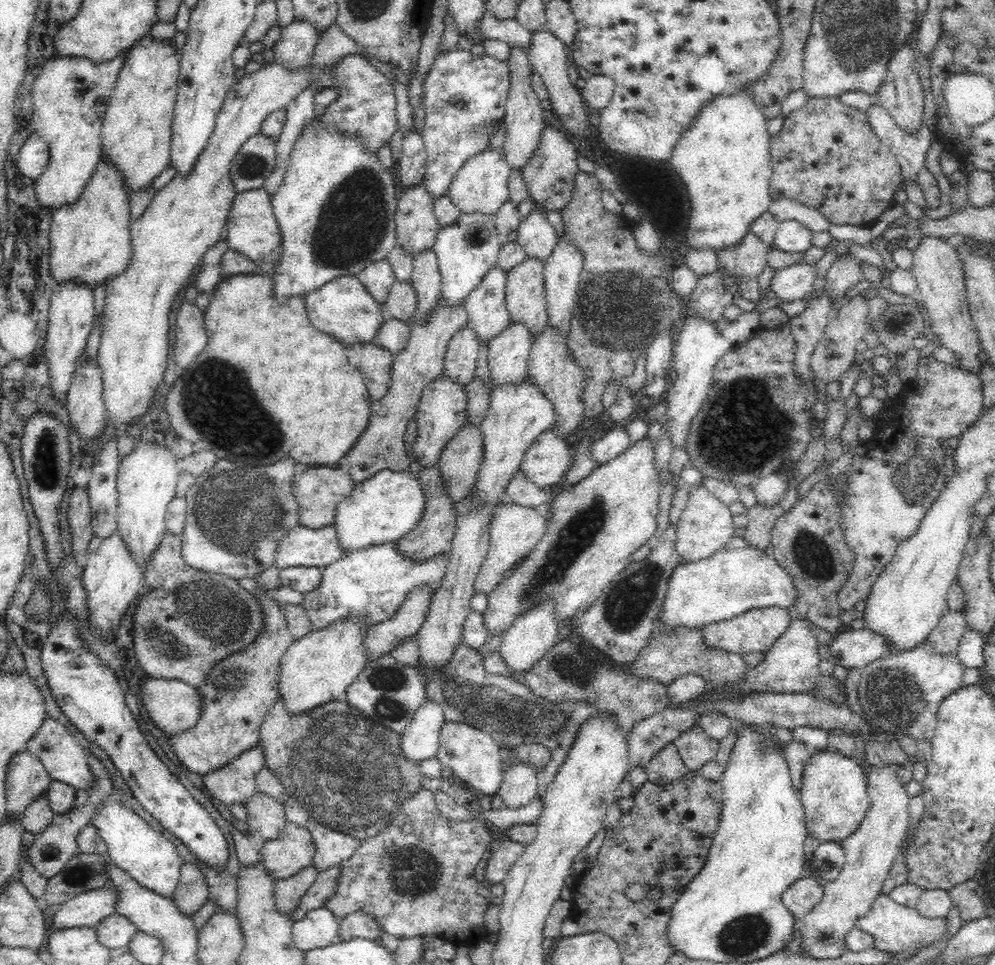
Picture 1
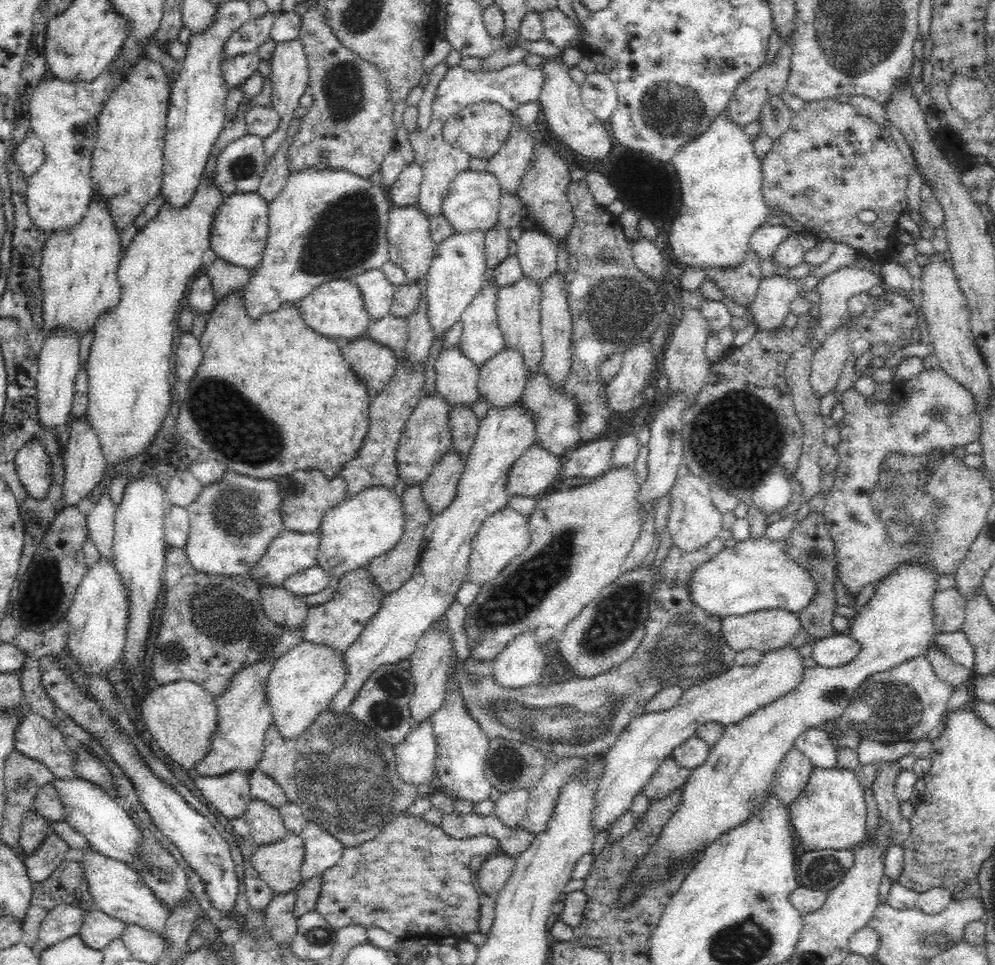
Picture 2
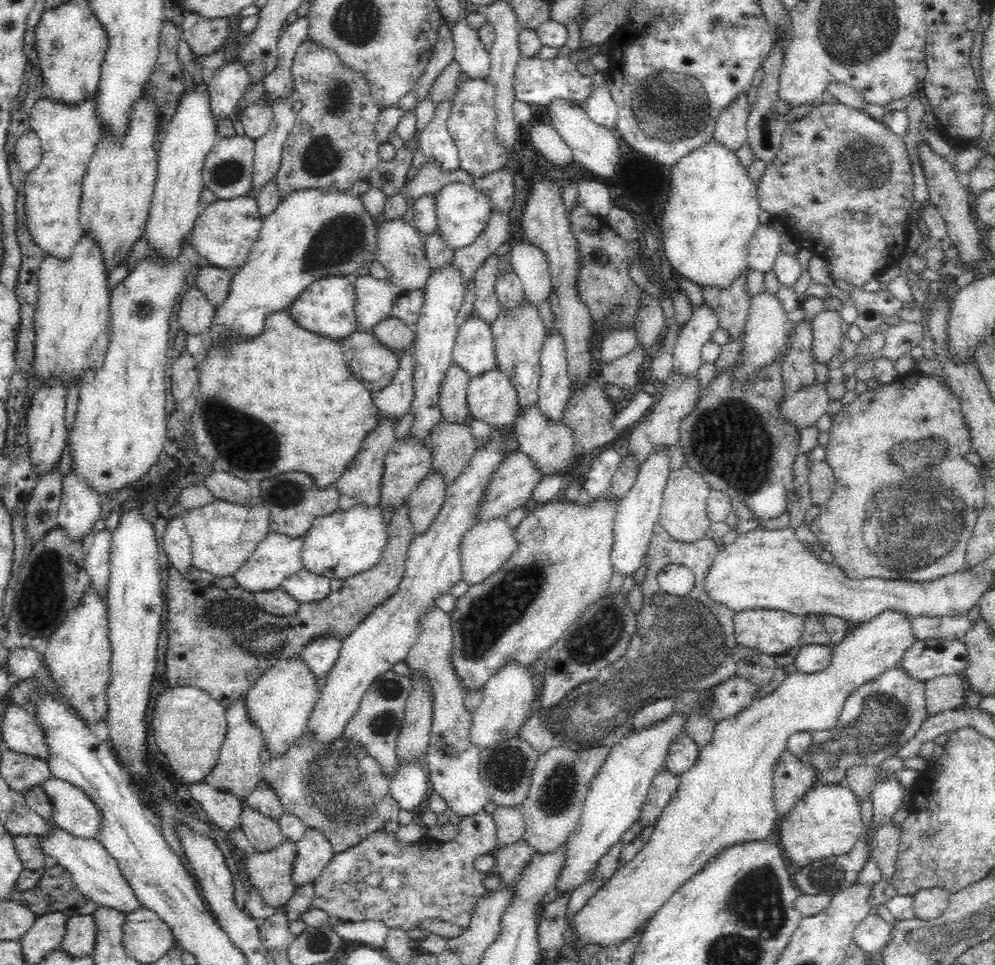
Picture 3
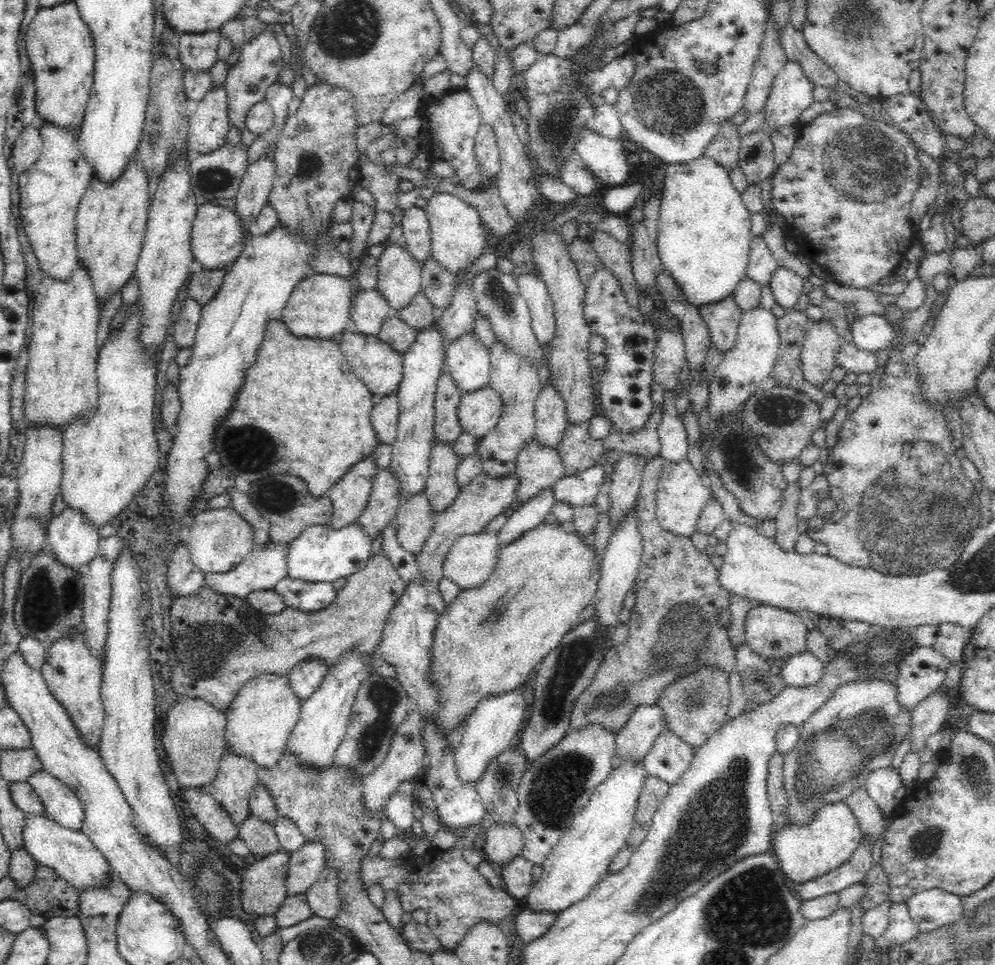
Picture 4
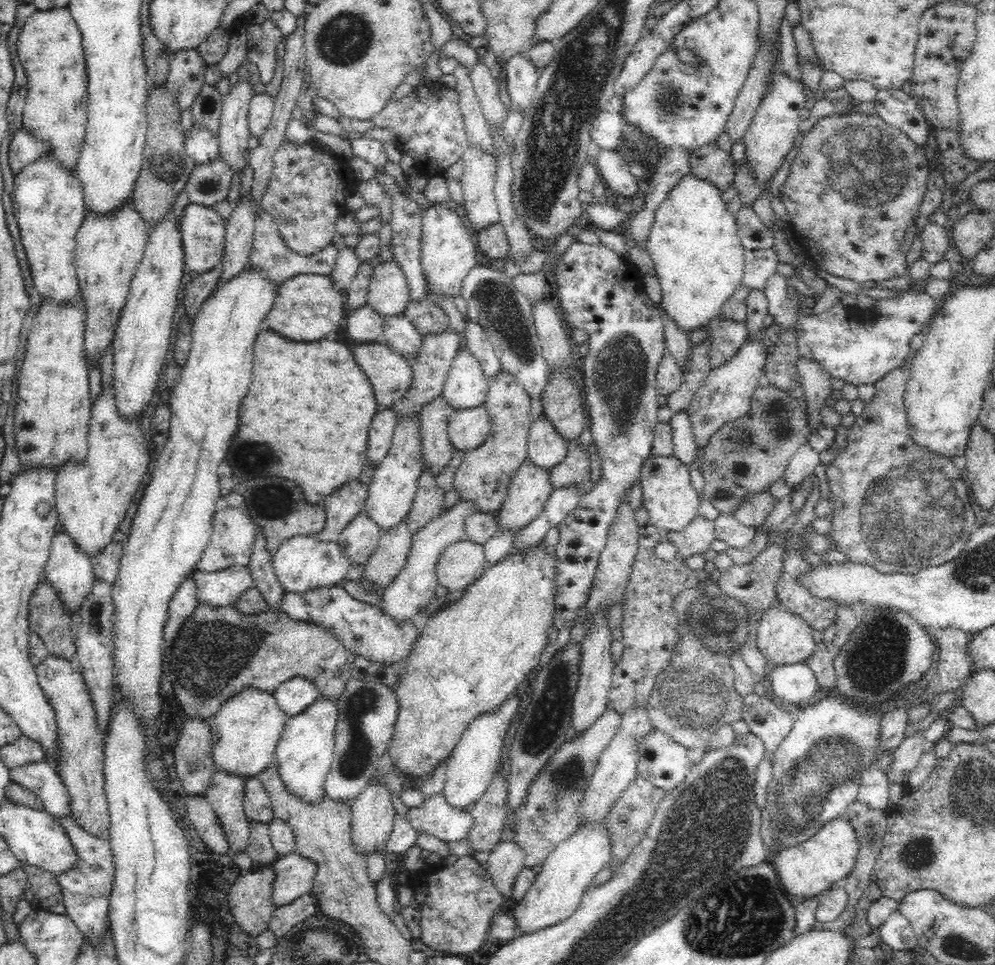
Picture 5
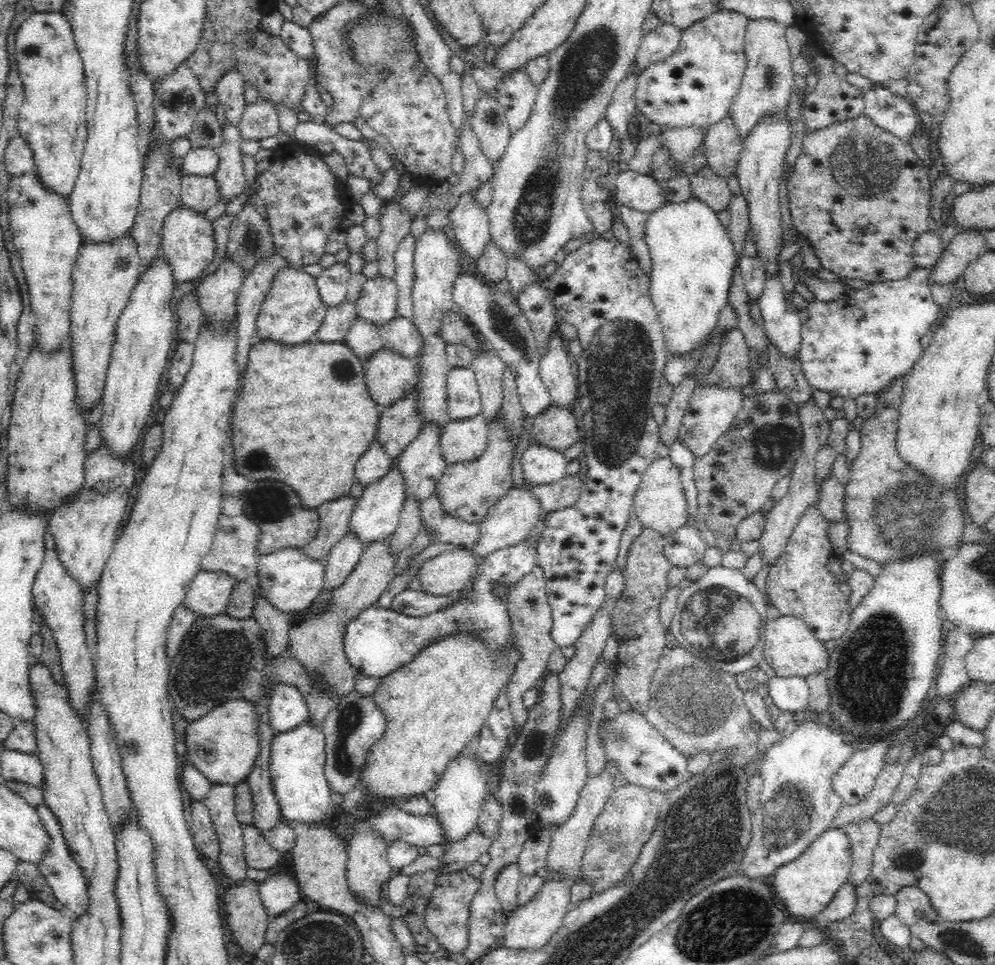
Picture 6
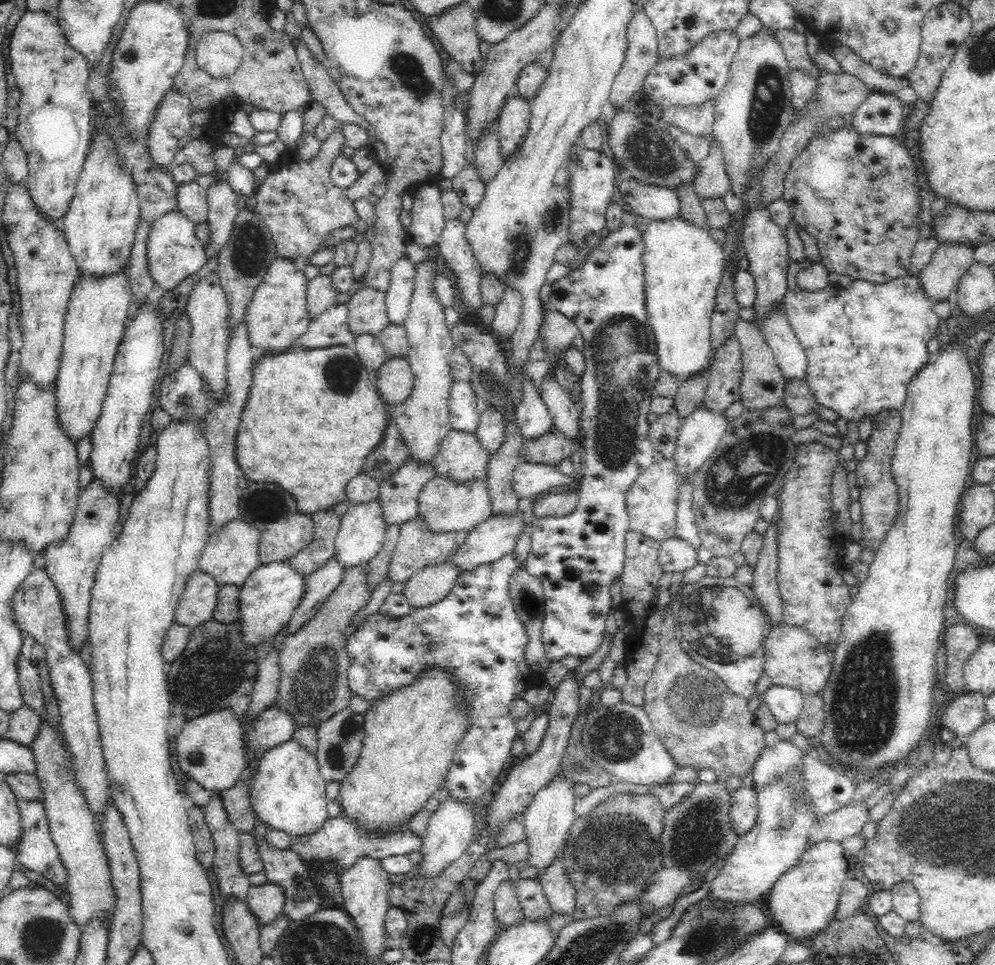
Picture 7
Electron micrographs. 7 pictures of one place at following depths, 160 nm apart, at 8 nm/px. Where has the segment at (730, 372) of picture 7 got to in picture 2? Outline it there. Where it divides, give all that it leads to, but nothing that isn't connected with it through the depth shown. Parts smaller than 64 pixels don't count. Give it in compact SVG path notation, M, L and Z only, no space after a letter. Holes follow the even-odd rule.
M749 248L744 261L737 268L713 267L708 271L708 279L730 296L738 305L750 305L756 296L760 282L763 280L760 256Z

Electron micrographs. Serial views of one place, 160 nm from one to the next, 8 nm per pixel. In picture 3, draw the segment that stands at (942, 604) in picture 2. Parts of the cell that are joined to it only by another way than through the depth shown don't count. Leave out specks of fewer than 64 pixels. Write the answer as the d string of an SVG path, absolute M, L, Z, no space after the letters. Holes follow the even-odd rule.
M958 612L954 616L916 616L911 620L912 630L917 640L930 638L963 640L970 624L966 612Z

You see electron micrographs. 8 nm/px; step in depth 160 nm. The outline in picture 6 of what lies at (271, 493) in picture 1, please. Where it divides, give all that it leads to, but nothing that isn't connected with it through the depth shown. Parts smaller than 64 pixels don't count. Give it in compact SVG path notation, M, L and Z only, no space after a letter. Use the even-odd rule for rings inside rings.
M222 513L218 519L211 550L202 559L201 569L210 572L227 572L238 581L256 578L259 555L257 547L260 534L259 526L244 513L236 516Z

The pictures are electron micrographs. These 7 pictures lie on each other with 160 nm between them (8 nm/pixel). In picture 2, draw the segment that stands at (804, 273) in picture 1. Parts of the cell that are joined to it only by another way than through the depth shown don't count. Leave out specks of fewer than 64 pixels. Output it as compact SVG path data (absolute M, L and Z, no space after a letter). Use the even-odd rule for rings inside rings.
M776 274L764 277L759 285L758 296L751 303L753 322L758 324L762 331L780 329L784 326L784 318L791 312L791 304L800 297L800 292L805 292L801 279L791 279Z

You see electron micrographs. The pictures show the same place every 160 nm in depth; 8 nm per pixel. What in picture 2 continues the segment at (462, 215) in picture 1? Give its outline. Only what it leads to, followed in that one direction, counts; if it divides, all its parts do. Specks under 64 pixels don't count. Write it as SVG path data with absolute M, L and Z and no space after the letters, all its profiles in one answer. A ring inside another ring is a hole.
M479 228L468 230L468 232L454 230L448 238L435 245L435 254L429 266L428 275L426 275L427 313L434 335L440 335L453 324L460 322L462 313L486 284L488 262L485 234L486 230Z

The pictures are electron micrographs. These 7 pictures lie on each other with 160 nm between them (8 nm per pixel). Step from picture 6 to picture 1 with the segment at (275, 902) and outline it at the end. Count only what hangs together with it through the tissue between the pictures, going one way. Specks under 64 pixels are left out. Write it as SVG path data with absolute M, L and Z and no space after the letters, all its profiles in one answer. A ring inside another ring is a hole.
M309 821L305 828L310 831L316 845L313 866L320 871L349 859L356 849L360 848L363 841L355 836L334 831L315 821Z

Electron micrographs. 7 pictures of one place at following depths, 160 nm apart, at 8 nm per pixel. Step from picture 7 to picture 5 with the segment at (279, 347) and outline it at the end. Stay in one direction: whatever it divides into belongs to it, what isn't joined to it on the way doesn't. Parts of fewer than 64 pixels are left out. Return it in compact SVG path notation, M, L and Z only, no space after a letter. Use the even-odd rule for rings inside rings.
M298 274L294 278L284 281L279 285L276 304L272 306L272 311L266 315L265 323L269 330L280 334L294 341L313 342L318 339L325 339L327 334L336 333L346 310L344 310L344 298L342 293L336 289L332 283L332 277L320 274Z

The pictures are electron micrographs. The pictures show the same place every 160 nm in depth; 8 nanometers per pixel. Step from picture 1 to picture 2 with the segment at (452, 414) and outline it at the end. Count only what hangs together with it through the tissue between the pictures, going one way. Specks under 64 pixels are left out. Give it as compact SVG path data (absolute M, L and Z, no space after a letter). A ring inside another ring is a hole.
M437 390L428 394L424 393L410 414L397 448L399 475L408 485L424 482L435 464L438 464L442 456L453 448L451 415L455 406L450 405Z

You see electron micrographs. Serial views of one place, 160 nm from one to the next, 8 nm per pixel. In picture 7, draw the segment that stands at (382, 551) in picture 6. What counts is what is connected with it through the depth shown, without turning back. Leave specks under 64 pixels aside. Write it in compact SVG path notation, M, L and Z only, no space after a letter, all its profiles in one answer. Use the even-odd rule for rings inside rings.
M367 564L350 566L342 582L302 628L290 632L280 646L281 668L278 696L273 706L291 712L295 726L320 724L350 704L353 696L348 671L351 665L345 632L355 614L370 602L372 588L367 581Z

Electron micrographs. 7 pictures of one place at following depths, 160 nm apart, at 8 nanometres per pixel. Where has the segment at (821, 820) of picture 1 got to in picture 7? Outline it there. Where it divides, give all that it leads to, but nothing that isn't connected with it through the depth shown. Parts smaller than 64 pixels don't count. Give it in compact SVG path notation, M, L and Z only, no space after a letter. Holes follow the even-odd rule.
M820 840L809 844L800 860L784 871L765 899L767 910L773 917L773 926L781 928L792 940L812 938L822 928L827 928L834 919L851 861L840 842Z

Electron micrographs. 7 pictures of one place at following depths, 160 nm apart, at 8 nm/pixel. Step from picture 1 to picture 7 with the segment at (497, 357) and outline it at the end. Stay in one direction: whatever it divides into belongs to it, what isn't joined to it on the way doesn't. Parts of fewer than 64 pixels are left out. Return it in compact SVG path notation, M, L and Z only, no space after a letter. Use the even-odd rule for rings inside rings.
M452 429L442 439L433 463L438 475L462 482L487 474L490 457L475 432Z

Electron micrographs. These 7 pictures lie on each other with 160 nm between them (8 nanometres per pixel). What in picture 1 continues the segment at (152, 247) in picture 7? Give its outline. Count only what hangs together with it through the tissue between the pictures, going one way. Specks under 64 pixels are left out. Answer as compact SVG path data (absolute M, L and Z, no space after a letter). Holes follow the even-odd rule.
M264 188L239 192L231 204L226 223L226 238L230 249L241 252L258 268L272 274L280 264L282 254L282 233L271 203L271 194Z

